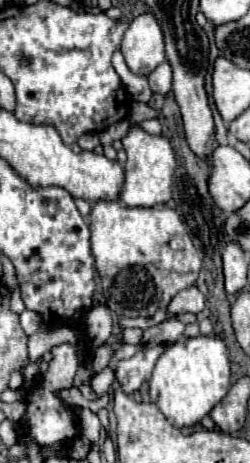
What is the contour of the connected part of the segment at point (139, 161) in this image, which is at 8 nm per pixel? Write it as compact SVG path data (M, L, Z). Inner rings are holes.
M132 127L128 131L128 135L122 139L124 151L128 155L126 159L126 181L120 193L120 201L126 203L128 207L154 207L158 203L168 203L172 197L172 177L174 177L174 167L176 167L176 155L174 149L170 147L170 141L166 137L156 137L156 135L148 135L146 131L142 131L140 127Z

